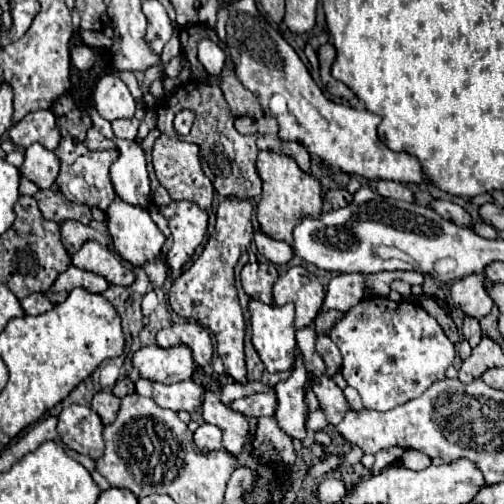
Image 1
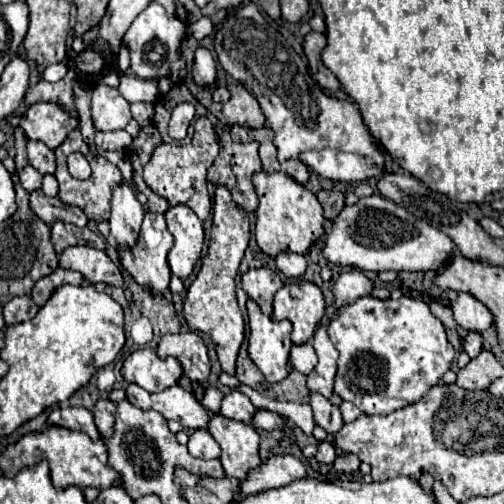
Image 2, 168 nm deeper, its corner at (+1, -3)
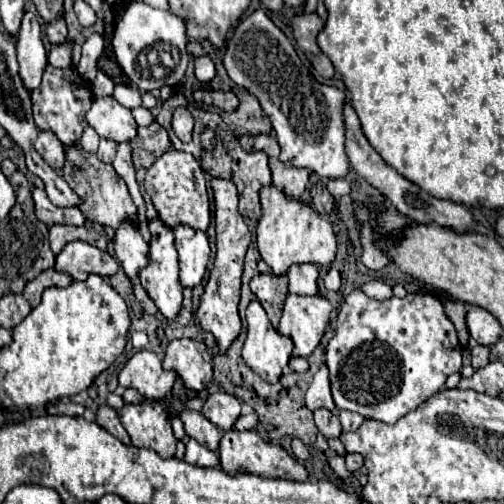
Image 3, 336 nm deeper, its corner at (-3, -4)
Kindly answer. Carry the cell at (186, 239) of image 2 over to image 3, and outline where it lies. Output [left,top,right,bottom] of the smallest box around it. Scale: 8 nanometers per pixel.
[172,225,210,287]

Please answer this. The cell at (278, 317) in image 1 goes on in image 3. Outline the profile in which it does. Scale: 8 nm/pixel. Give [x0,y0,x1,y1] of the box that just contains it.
[242,299,294,383]

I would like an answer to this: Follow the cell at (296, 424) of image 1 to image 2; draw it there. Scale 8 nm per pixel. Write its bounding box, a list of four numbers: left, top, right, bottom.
[252,410,286,430]

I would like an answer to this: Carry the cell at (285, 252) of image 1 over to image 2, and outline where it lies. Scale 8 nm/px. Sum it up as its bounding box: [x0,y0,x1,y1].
[276,252,306,278]

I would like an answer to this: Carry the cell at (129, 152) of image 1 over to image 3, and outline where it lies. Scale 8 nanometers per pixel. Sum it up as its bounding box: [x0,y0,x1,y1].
[114,219,148,279]

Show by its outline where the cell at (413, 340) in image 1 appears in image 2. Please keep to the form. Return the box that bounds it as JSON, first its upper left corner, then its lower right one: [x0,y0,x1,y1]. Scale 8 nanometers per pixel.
[328,296,454,414]

